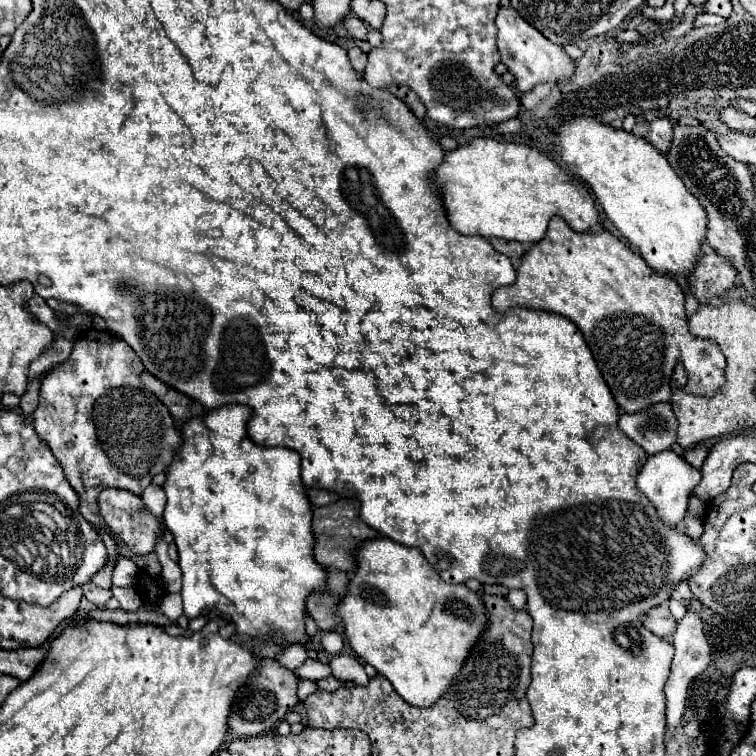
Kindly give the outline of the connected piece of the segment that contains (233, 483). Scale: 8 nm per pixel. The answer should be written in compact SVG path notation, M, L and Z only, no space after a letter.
M232 404L232 406L220 406L216 410L208 410L206 416L193 418L182 424L182 428L180 428L182 448L180 448L180 452L176 452L172 464L168 466L166 482L162 486L166 492L166 498L168 498L166 510L164 510L164 524L174 534L174 542L178 546L178 554L180 554L178 564L180 564L182 574L184 574L184 586L182 586L184 614L188 618L196 618L202 614L202 610L214 608L222 614L232 616L232 620L238 624L238 634L250 634L250 636L264 638L264 636L268 636L270 630L278 630L280 634L284 634L286 644L294 644L294 642L306 640L306 634L304 634L304 614L306 614L304 600L310 592L324 588L324 574L326 572L322 566L316 564L316 560L312 556L312 546L314 546L312 512L310 512L310 502L306 498L304 484L300 480L300 456L294 450L266 448L266 446L258 446L252 440L248 440L244 424L248 424L250 416L252 416L252 408Z

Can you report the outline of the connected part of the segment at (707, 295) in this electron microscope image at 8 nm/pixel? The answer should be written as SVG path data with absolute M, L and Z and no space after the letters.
M716 252L704 254L700 258L698 268L694 268L694 278L690 280L690 288L694 290L700 304L710 302L716 296L726 294L736 282L736 268L732 268L726 256L718 256Z

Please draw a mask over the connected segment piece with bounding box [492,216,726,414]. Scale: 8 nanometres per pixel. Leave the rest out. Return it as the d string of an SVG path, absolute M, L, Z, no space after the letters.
M554 216L548 224L546 236L526 250L516 272L518 276L512 286L502 286L492 294L492 308L496 312L506 312L512 306L526 306L570 318L582 330L604 380L624 412L634 414L654 402L668 402L670 376L676 362L682 362L688 372L688 392L712 396L724 384L726 358L714 340L700 340L690 334L684 310L684 292L678 282L668 274L654 272L642 256L632 252L608 230L576 232L560 216Z

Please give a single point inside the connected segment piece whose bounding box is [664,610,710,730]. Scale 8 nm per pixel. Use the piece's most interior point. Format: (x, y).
(692, 656)

